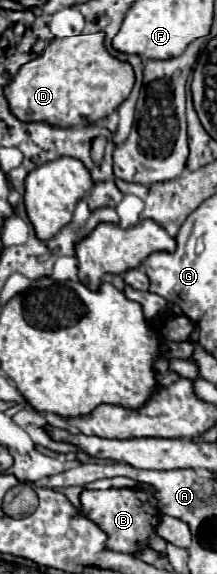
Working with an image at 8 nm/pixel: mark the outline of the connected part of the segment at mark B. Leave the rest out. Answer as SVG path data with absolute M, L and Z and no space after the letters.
M109 488L109 490L83 490L81 494L81 512L99 524L99 528L109 536L107 546L117 552L135 554L139 550L139 544L147 544L147 538L151 532L155 532L159 524L159 510L157 500L145 492L145 490L133 490L133 488Z

